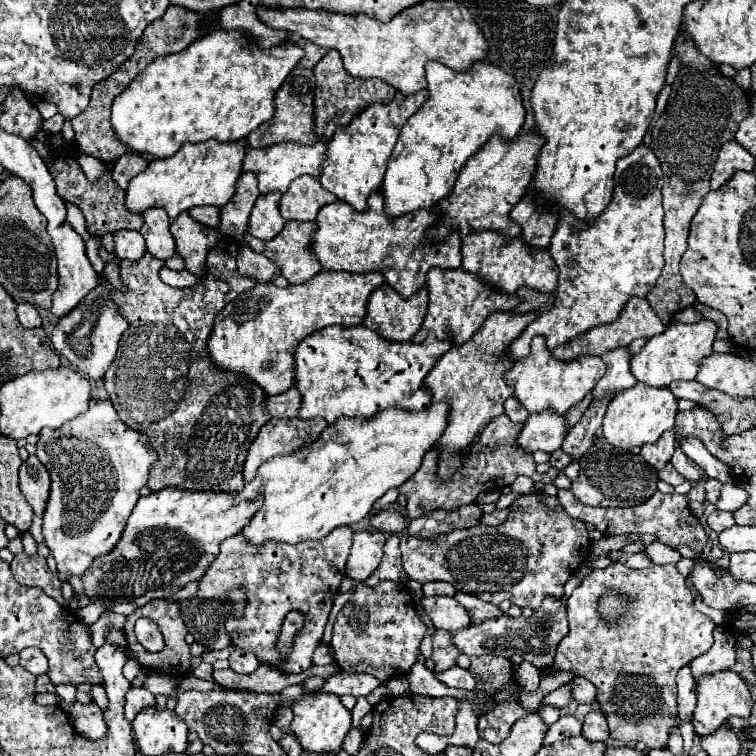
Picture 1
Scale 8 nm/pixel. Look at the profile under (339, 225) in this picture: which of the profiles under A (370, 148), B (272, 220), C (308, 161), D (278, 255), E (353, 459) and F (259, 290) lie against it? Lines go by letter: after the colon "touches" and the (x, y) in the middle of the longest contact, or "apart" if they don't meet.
A: touches (355, 208)
B: apart
C: apart
D: touches (309, 249)
E: apart
F: touches (357, 273)

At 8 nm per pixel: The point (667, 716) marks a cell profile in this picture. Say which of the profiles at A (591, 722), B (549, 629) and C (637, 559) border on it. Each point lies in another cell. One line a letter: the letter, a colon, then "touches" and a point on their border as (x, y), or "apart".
A: touches (606, 722)
B: touches (561, 639)
C: touches (634, 568)

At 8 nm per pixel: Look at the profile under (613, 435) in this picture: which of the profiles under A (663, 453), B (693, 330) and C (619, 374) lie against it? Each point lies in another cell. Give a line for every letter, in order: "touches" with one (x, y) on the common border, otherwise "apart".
A: touches (657, 439)
B: touches (651, 385)
C: touches (625, 390)

